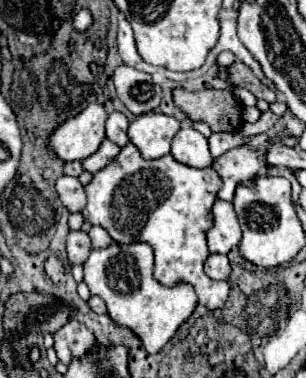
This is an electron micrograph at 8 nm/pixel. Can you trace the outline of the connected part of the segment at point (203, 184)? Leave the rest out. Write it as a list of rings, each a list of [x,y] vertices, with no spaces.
[[[134,145],[122,147],[120,155],[84,187],[88,203],[82,215],[92,225],[104,227],[114,241],[144,241],[154,249],[154,277],[164,285],[188,281],[198,295],[198,303],[218,309],[228,299],[230,285],[210,279],[202,265],[210,255],[206,247],[206,229],[212,225],[210,207],[216,199],[220,177],[212,169],[192,169],[180,165],[172,155],[146,161]]]

